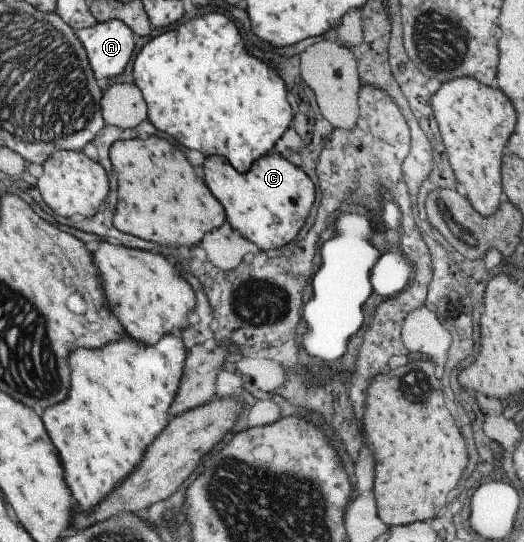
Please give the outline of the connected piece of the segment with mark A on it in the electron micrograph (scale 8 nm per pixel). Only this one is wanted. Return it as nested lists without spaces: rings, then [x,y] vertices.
[[[121,20],[97,22],[75,31],[84,45],[95,77],[114,78],[126,70],[136,42],[134,32]]]

